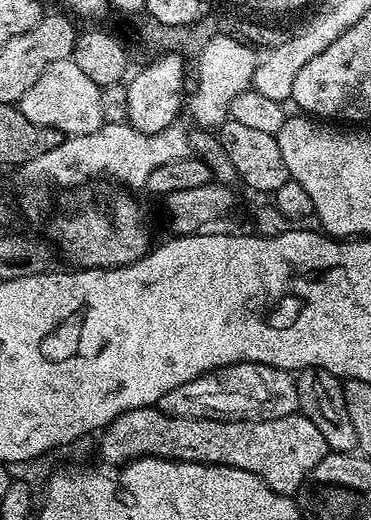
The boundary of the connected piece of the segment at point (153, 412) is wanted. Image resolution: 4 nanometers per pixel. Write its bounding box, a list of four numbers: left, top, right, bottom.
[101,407,330,494]

